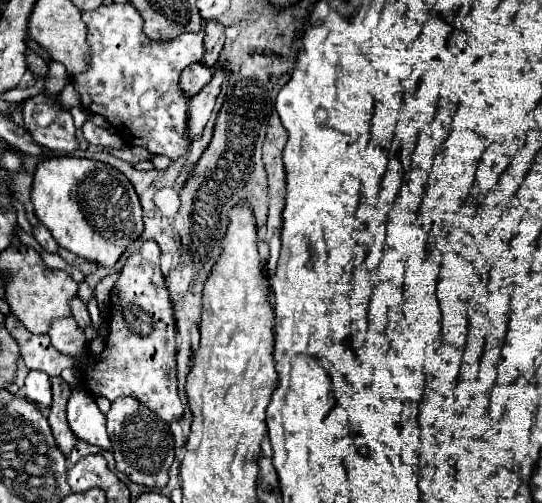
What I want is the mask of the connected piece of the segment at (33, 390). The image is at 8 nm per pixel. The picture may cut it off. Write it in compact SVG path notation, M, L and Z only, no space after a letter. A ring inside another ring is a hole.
M31 370L25 380L25 396L43 406L51 404L51 378L45 372Z

